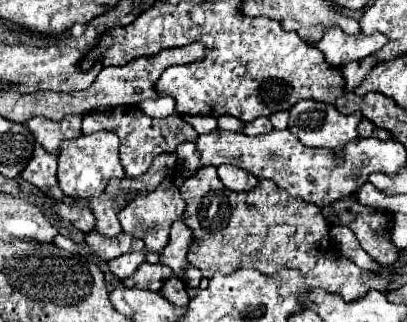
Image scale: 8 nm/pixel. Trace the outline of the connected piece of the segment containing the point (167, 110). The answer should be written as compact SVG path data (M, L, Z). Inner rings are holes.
M160 97L156 101L148 99L140 103L140 109L150 117L166 117L166 115L176 113L176 101L172 97Z

